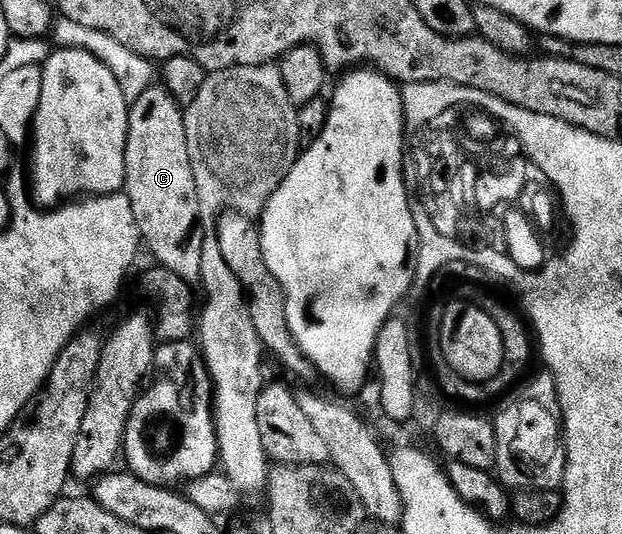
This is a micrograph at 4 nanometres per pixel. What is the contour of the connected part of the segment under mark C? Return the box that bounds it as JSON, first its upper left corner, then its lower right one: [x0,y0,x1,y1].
[124,85,204,285]

